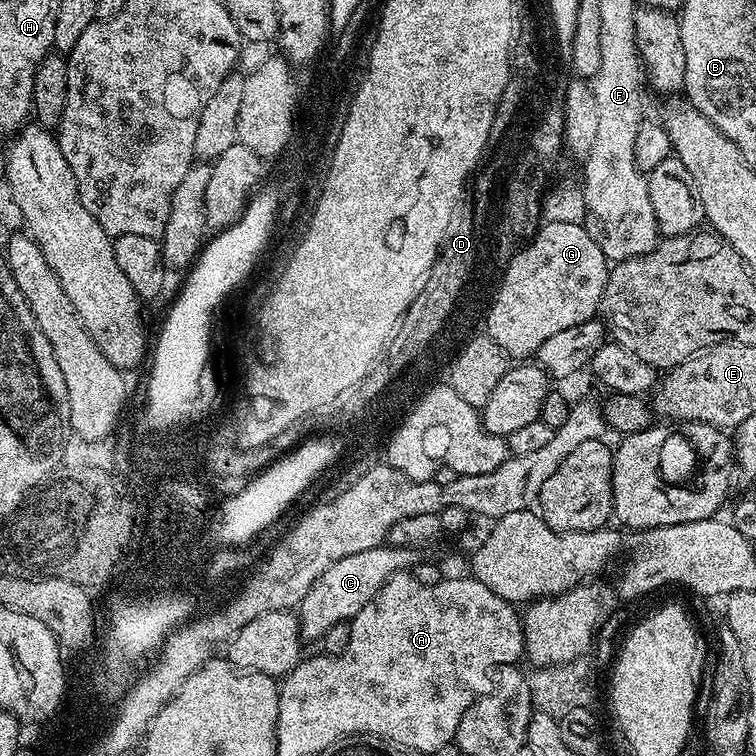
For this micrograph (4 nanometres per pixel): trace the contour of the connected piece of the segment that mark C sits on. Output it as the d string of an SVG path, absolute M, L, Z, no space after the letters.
M381 546L374 550L361 550L359 554L349 554L346 558L338 558L314 586L302 598L298 606L298 615L300 617L300 634L305 641L316 640L323 641L326 630L338 622L347 620L351 622L376 596L376 591L389 580L391 576L396 575L401 570L408 570L416 564L418 555L417 549L412 546L402 548L393 548L391 546Z

